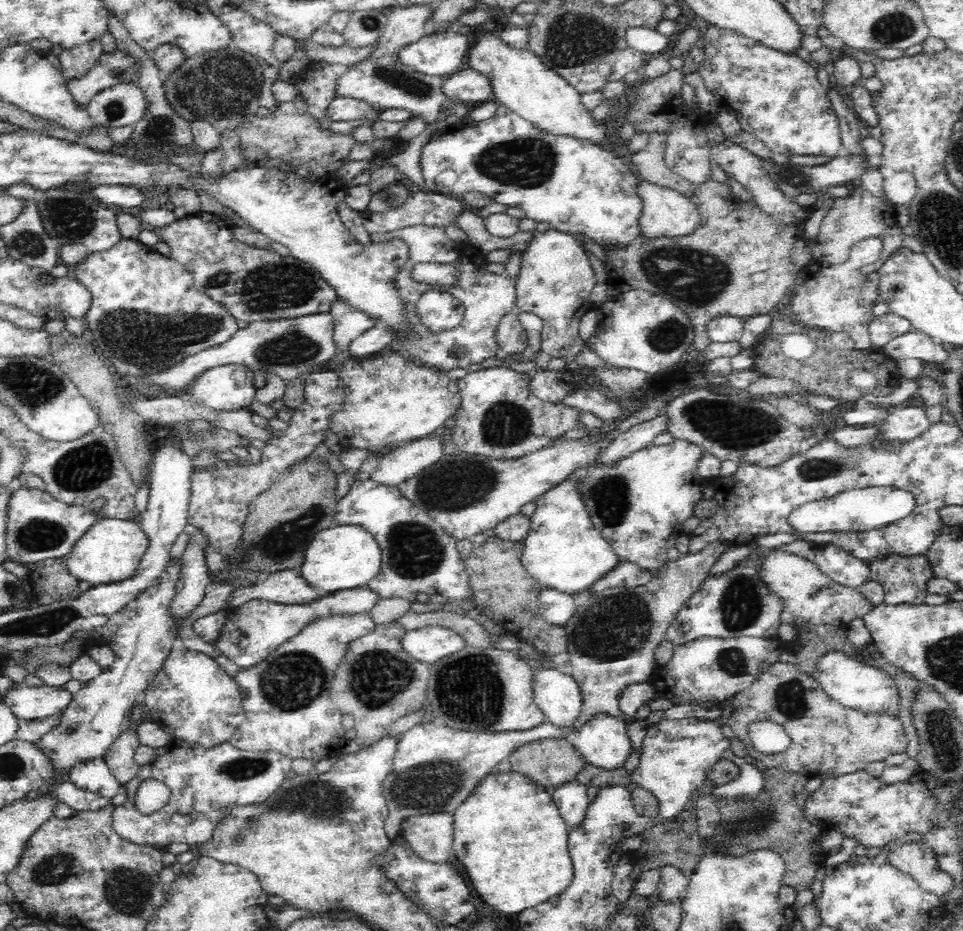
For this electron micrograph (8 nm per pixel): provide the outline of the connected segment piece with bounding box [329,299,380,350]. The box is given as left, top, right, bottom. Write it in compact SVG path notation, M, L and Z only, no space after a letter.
M340 299L332 304L329 313L334 318L334 335L338 350L346 350L354 338L380 325L380 321L373 318L371 314L357 310Z

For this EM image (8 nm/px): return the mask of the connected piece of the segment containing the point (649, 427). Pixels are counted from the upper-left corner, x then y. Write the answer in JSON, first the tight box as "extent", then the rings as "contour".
{"extent":[592,413,669,465],"contour":[[[660,413],[656,418],[632,426],[630,430],[618,434],[592,465],[613,463],[628,456],[632,451],[652,445],[658,434],[669,428],[669,421],[668,415]]]}

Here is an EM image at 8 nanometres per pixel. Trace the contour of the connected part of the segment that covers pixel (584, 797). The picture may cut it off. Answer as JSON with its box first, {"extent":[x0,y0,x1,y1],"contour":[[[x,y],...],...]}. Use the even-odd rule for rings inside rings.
{"extent":[552,780,592,831],"contour":[[[574,780],[554,790],[552,796],[562,819],[568,825],[569,831],[580,831],[592,804],[588,800],[587,788],[578,780]]]}

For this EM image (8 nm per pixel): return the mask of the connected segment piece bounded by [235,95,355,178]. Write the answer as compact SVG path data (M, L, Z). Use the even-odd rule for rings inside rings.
M300 95L292 101L280 103L276 111L268 113L267 116L256 116L256 112L251 115L244 115L243 121L235 128L240 139L240 150L243 160L248 165L266 166L266 168L280 168L287 172L294 172L304 177L312 177L311 172L320 172L333 168L337 170L348 160L348 154L355 145L352 135L338 134L332 129L320 128L320 123L313 114L308 111L307 102Z

